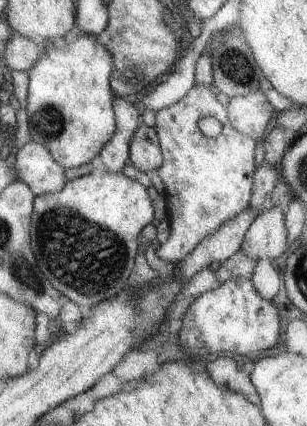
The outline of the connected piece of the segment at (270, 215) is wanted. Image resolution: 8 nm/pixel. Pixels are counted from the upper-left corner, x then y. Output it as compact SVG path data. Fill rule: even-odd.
M279 207L260 212L248 226L240 251L257 261L272 260L289 246L284 216Z

